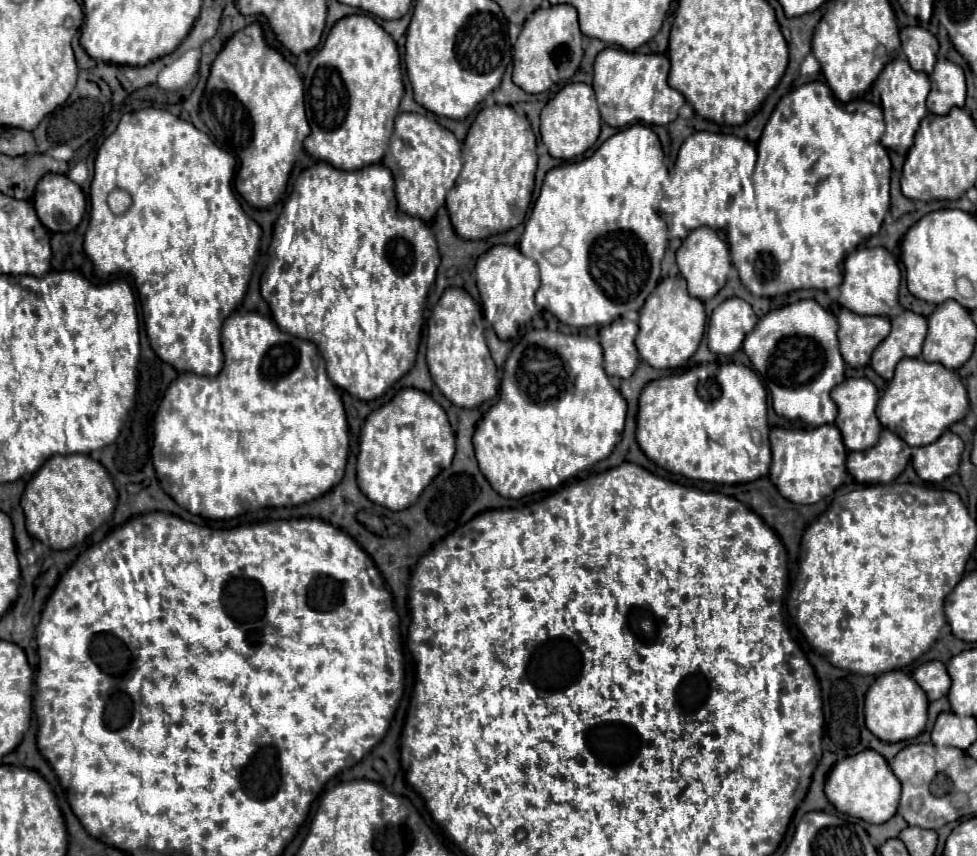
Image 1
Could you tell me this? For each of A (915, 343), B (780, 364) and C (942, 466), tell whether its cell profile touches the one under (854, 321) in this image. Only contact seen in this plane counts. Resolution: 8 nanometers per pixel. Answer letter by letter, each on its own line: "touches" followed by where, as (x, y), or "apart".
A: touches (881, 341)
B: touches (838, 341)
C: apart

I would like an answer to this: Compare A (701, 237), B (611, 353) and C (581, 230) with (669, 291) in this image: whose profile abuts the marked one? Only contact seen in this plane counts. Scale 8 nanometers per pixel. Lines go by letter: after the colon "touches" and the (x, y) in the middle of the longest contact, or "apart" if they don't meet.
A: touches (688, 290)
B: touches (634, 342)
C: touches (650, 293)

